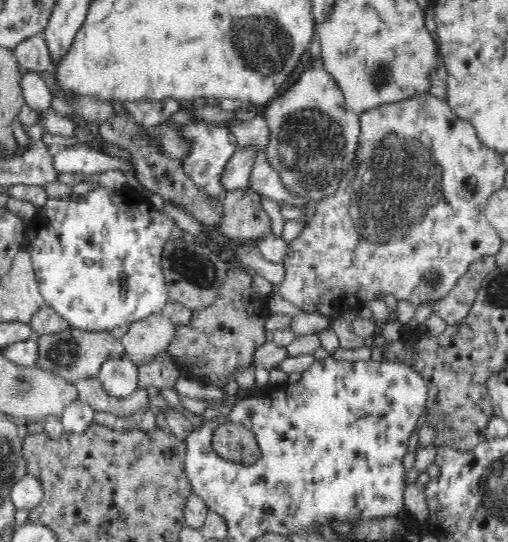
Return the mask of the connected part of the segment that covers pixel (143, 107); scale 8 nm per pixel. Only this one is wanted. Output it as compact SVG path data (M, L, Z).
M166 98L160 101L142 100L138 103L127 103L125 107L130 111L134 122L147 129L161 125L167 120L171 121L173 114L181 112L183 105L178 100Z

